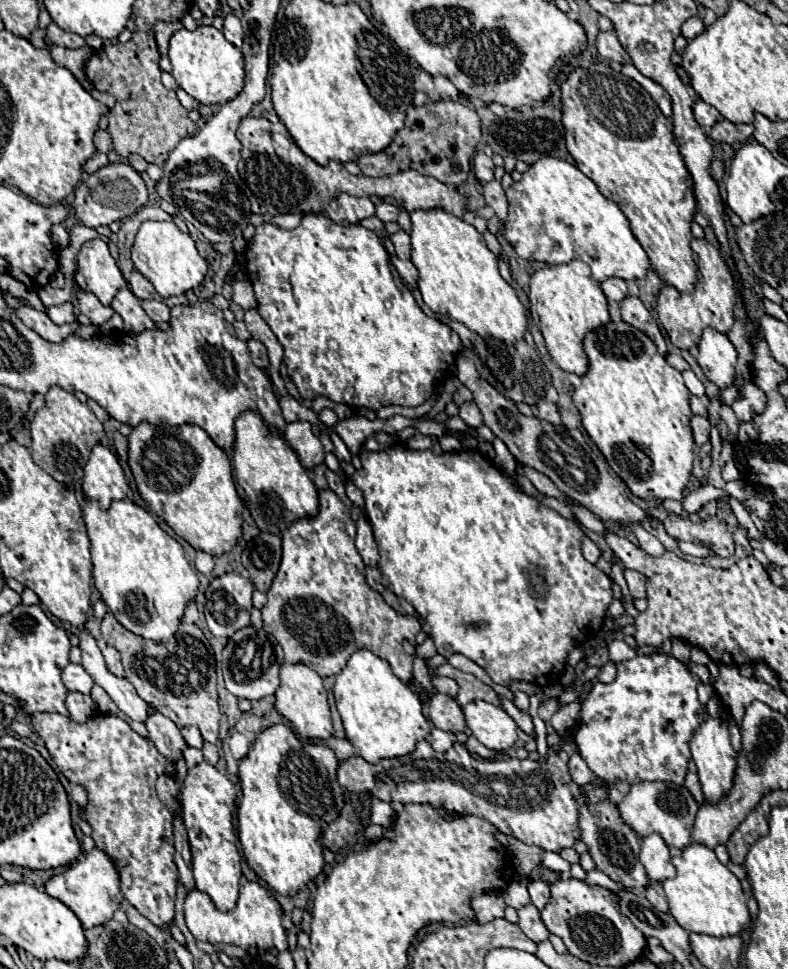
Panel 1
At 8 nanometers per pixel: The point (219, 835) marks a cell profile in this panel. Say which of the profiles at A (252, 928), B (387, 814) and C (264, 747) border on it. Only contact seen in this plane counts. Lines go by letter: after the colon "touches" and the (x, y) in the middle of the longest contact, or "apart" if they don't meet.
A: touches (213, 902)
B: apart
C: touches (235, 824)

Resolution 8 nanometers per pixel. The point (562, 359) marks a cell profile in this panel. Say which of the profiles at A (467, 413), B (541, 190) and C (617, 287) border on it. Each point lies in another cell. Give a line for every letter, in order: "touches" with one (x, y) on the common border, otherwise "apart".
A: apart
B: touches (582, 261)
C: touches (603, 293)

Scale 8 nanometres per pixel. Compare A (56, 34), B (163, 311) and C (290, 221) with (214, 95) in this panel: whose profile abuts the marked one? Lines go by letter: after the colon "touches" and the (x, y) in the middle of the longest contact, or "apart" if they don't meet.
A: apart
B: apart
C: apart

